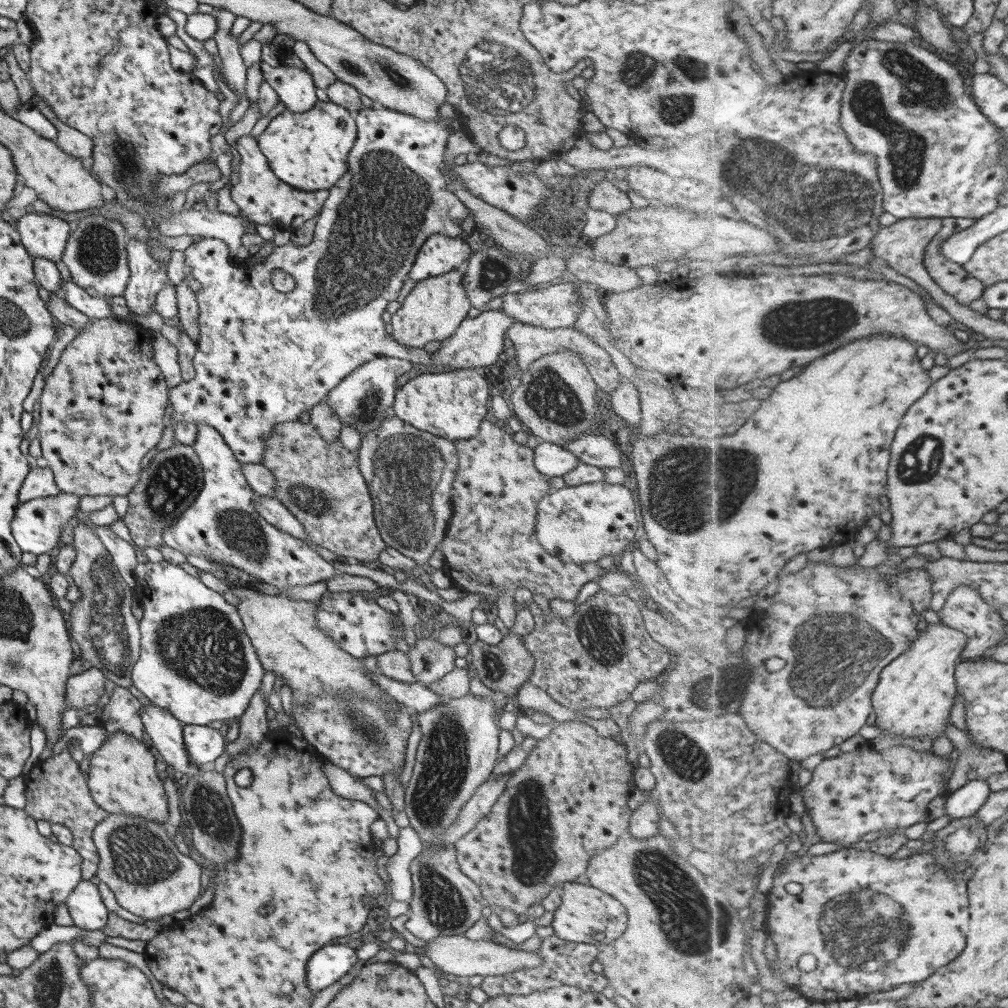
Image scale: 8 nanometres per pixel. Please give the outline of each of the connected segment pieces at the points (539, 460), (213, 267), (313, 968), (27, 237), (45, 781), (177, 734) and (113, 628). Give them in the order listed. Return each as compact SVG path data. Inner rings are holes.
M540 442L533 449L533 464L537 472L551 476L563 476L578 465L578 458L559 445Z
M362 105L362 108L355 112L353 117L356 126L356 137L347 155L347 171L337 180L334 188L329 189L327 199L318 214L313 238L307 246L295 246L293 242L288 242L285 246L274 246L265 258L257 260L252 256L249 260L251 270L247 270L249 262L245 262L245 266L238 266L231 260L229 249L225 246L223 240L203 238L182 250L183 270L187 276L195 279L200 286L195 293L198 307L198 339L195 341L196 351L192 359L195 375L190 381L181 381L177 386L168 389L167 392L166 400L171 404L172 421L170 426L173 426L176 422L190 422L194 425L204 423L207 426L212 426L222 436L225 445L240 464L246 462L262 464L263 441L272 432L272 428L278 422L295 420L301 412L309 411L314 404L324 399L326 394L340 380L343 380L343 377L351 373L360 364L377 357L399 358L417 364L425 364L432 360L430 353L425 349L403 346L399 342L395 342L392 335L385 335L381 314L385 312L386 305L389 302L397 299L401 285L408 276L408 270L411 268L422 242L425 242L425 239L433 234L459 238L459 235L465 230L466 219L469 214L468 209L450 192L440 171L442 158L445 154L444 146L446 145L448 130L440 122L419 120L408 114L376 105L371 107ZM274 270L282 270L293 277L294 289L291 292L279 293L271 286L270 276Z
M332 944L318 948L306 962L306 985L313 995L337 982L353 968L355 944Z
M35 212L23 213L16 224L21 246L27 254L32 258L43 258L54 263L61 260L69 230L67 222Z
M66 747L59 754L39 760L33 764L26 775L25 781L25 806L23 810L34 821L47 821L50 824L61 824L70 830L73 850L81 857L80 877L88 880L96 874L98 854L92 841L94 826L107 818L102 808L93 801L90 792L85 785L85 778L79 770L78 762L73 761Z
M149 703L147 707L141 705L139 718L153 749L159 752L165 764L188 778L199 773L201 768L192 763L185 752L182 724L173 715Z
M81 521L74 526L72 530L71 544L74 549L75 558L69 567L68 574L71 576L74 585L78 588L81 596L73 604L73 608L67 614L65 613L65 622L69 636L79 646L79 655L89 664L97 668L103 677L114 685L123 689L131 687L130 673L140 648L140 632L138 631L138 620L130 611L130 600L132 597L131 588L123 582L118 573L117 567L112 563L112 558L103 543L96 537Z

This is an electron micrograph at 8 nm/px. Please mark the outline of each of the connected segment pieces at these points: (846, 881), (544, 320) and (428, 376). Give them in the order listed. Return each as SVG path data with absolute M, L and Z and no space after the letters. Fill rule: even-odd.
M843 848L831 853L825 853L824 855L800 855L797 857L791 857L783 859L779 867L776 869L775 877L773 878L773 887L769 891L769 911L767 928L769 930L769 938L776 946L777 959L771 962L773 965L774 975L777 978L786 980L786 984L790 985L793 989L797 989L802 992L809 1001L831 1002L840 1000L849 1000L850 998L859 999L870 992L879 992L893 990L895 986L899 984L914 984L922 983L925 979L928 979L932 974L937 972L937 968L943 968L947 966L949 962L953 962L957 956L963 950L965 950L965 936L969 932L969 894L967 894L967 880L965 874L962 872L955 872L951 870L943 870L940 864L936 864L936 856L934 852L929 851L923 854L917 854L902 859L893 859L892 857L877 854L876 851L866 849L864 851ZM791 882L797 882L802 885L802 892L798 895L793 895L785 891L785 886L791 884ZM812 954L816 957L817 969L814 971L804 972L799 971L797 967L797 960L801 956L809 956Z
M572 282L549 285L547 288L536 291L525 291L517 294L503 294L501 296L501 307L499 310L514 318L515 321L527 325L537 325L543 328L565 328L572 327L574 320L580 313L579 298L577 298L578 286Z
M454 369L442 373L421 373L393 392L390 413L417 430L451 442L467 440L477 434L487 412L489 379L476 369Z

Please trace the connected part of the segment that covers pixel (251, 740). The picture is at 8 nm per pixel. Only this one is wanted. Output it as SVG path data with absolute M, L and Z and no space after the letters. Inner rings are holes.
M257 688L257 692L251 697L244 714L237 719L239 720L237 738L234 741L227 742L224 746L228 759L240 754L240 752L257 748L268 731L267 716L265 714L267 706L263 697L259 694L260 689Z

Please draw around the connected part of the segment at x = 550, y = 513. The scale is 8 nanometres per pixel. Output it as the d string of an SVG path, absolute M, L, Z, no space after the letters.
M596 483L565 486L551 490L536 506L534 535L545 552L556 556L561 562L582 563L598 561L601 556L622 554L631 545L635 536L637 520L635 520L635 502L633 494L623 485Z

